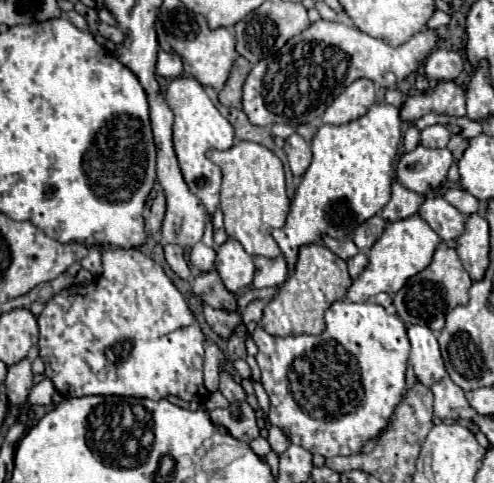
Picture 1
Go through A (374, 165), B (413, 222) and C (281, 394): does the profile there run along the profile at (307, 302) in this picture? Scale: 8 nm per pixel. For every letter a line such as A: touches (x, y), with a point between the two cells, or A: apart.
A: touches (298, 254)
B: touches (347, 288)
C: touches (302, 333)

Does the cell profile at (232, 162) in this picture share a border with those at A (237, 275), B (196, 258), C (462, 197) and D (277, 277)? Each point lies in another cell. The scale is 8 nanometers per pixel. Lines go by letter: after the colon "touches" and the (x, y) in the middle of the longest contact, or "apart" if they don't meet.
A: touches (241, 245)
B: apart
C: apart
D: touches (267, 257)

